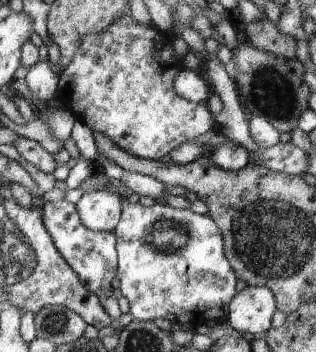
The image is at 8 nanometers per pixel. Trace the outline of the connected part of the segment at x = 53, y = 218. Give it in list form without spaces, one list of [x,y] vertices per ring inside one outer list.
[[[65,199],[52,201],[48,205],[41,205],[42,222],[53,243],[63,259],[71,269],[81,278],[84,286],[99,298],[101,306],[111,319],[122,316],[118,300],[112,296],[111,281],[116,278],[118,268],[118,253],[116,252],[116,239],[113,233],[105,233],[87,229],[80,222],[76,204]]]

